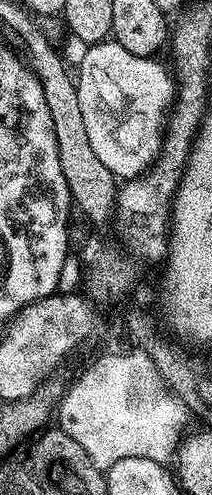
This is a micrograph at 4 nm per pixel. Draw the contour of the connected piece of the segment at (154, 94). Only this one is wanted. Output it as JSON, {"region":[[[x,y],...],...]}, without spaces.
{"region":[[[104,42],[90,45],[85,58],[77,67],[79,73],[75,89],[77,99],[81,102],[89,143],[97,153],[97,158],[101,158],[101,162],[109,166],[111,173],[123,182],[147,171],[148,165],[155,160],[155,155],[159,152],[159,142],[163,138],[165,113],[171,107],[174,81],[172,73],[166,67],[163,69],[157,61],[158,59],[150,56],[129,54],[129,50],[125,50],[125,46],[120,44]]]}

